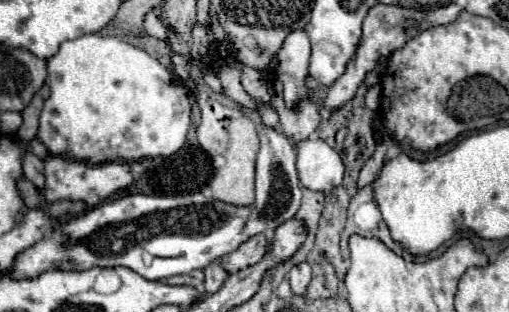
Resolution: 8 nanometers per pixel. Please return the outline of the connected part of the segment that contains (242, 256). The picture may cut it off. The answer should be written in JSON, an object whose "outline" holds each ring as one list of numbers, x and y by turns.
{"outline":[[265,234,253,236,249,242,241,244,235,252,231,252,229,256,223,256,221,258,223,268,229,270,229,272,233,272,233,270,239,272,239,270,243,270,247,266,257,264,265,256,265,252,267,252,267,242,269,240,267,240]]}

